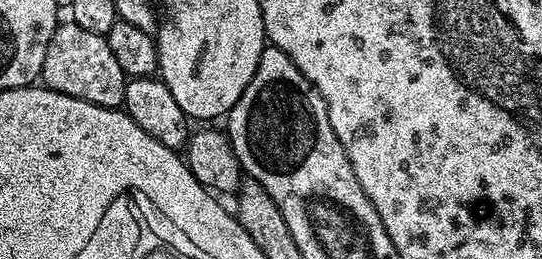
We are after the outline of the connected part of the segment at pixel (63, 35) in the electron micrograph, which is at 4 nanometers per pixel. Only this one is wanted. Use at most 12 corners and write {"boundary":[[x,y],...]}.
{"boundary":[[56,25],[41,82],[99,107],[127,77],[104,35]]}

